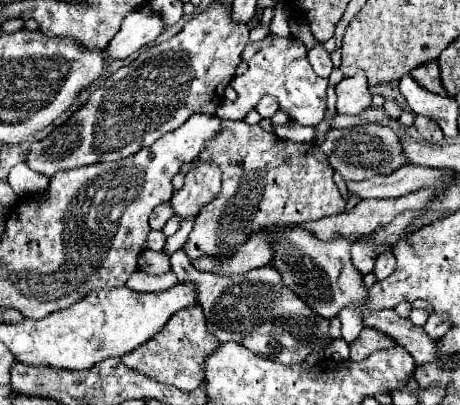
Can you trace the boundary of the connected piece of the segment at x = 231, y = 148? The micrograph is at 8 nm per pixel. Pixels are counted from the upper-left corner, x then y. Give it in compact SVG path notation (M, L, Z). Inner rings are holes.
M325 115L325 121L317 125L317 139L313 143L293 143L283 141L271 131L263 131L259 125L249 125L245 121L223 121L223 133L199 153L199 161L213 161L223 171L223 187L221 193L207 205L207 209L201 209L201 213L195 219L193 231L189 233L185 245L181 247L189 259L201 259L201 257L233 257L235 251L239 251L251 233L259 231L261 227L269 225L297 225L303 221L315 221L327 215L337 215L345 211L345 199L339 193L335 181L333 181L333 169L325 161L327 157L319 149L325 133L329 131L329 119L331 115Z

